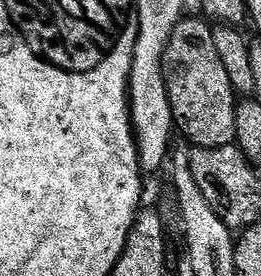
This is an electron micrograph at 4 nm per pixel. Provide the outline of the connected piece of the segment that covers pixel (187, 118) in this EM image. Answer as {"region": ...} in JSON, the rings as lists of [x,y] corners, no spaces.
{"region":[[[182,18],[174,26],[174,34],[170,34],[170,42],[164,55],[164,81],[166,92],[172,107],[172,119],[175,127],[189,140],[189,145],[196,148],[221,148],[236,144],[236,106],[238,94],[232,88],[230,74],[226,74],[226,66],[222,66],[222,57],[214,46],[213,25],[207,19],[188,20]]]}

